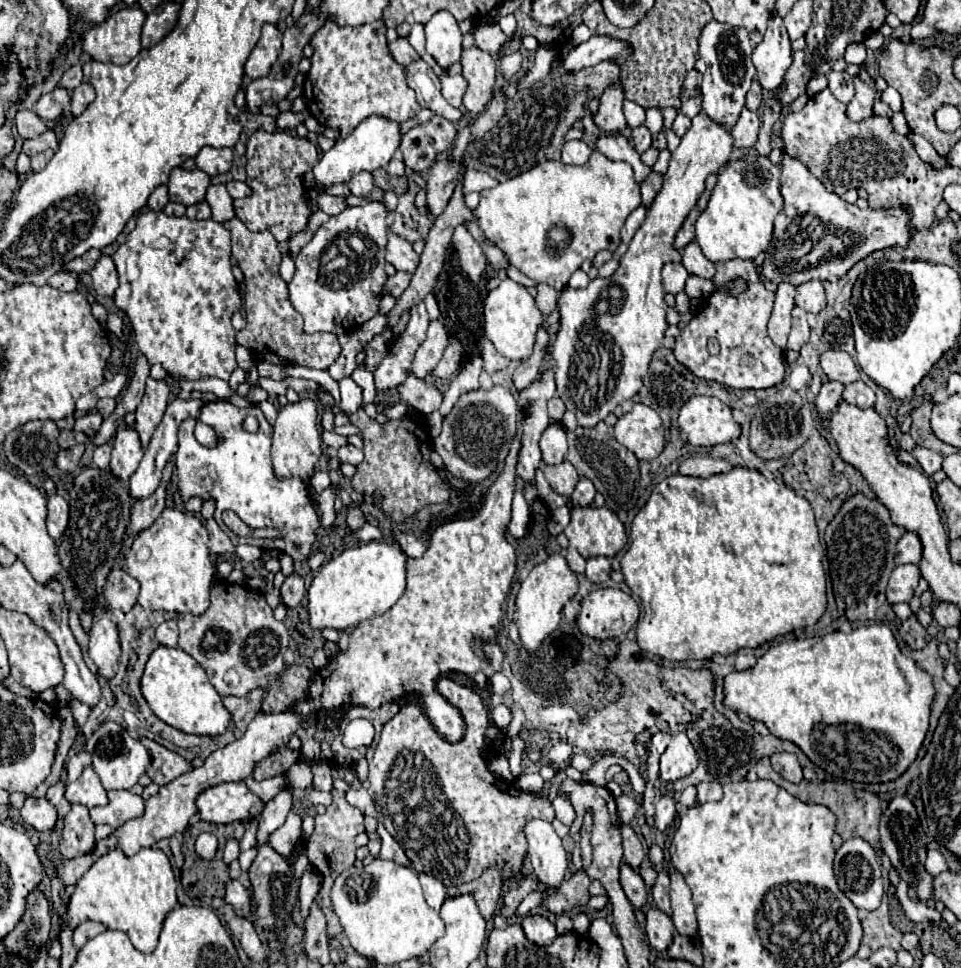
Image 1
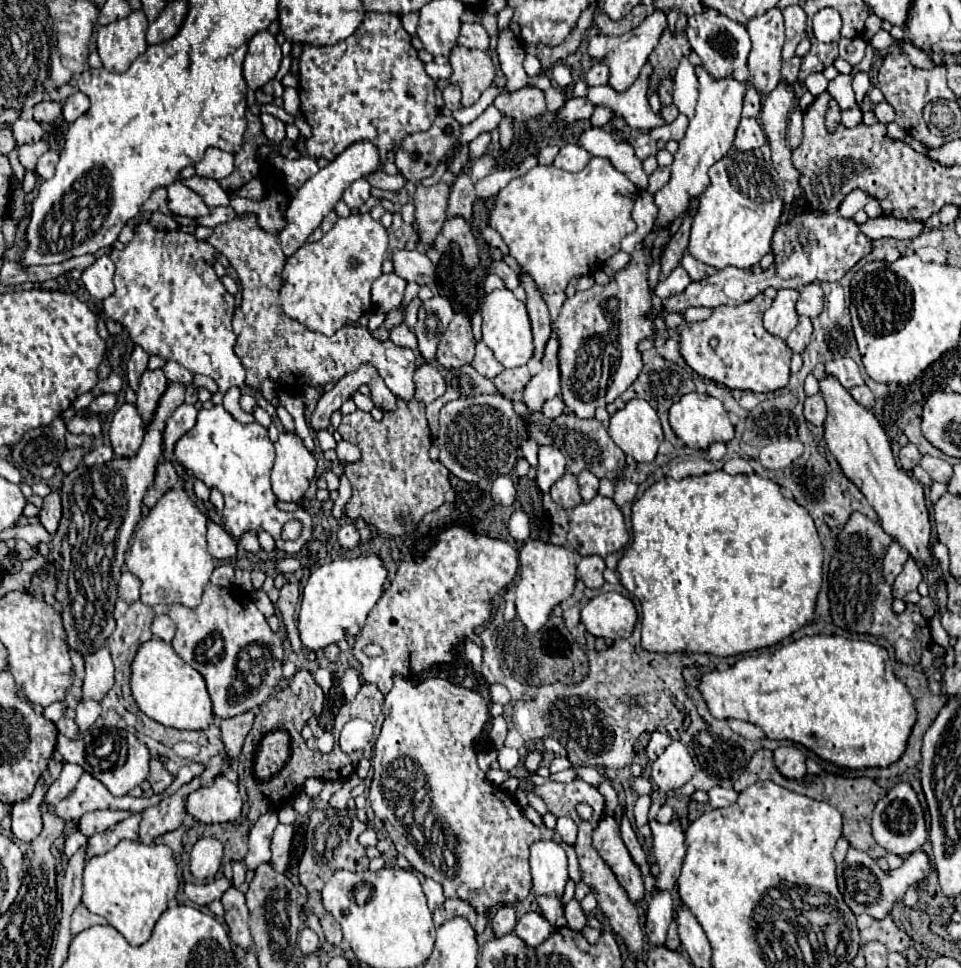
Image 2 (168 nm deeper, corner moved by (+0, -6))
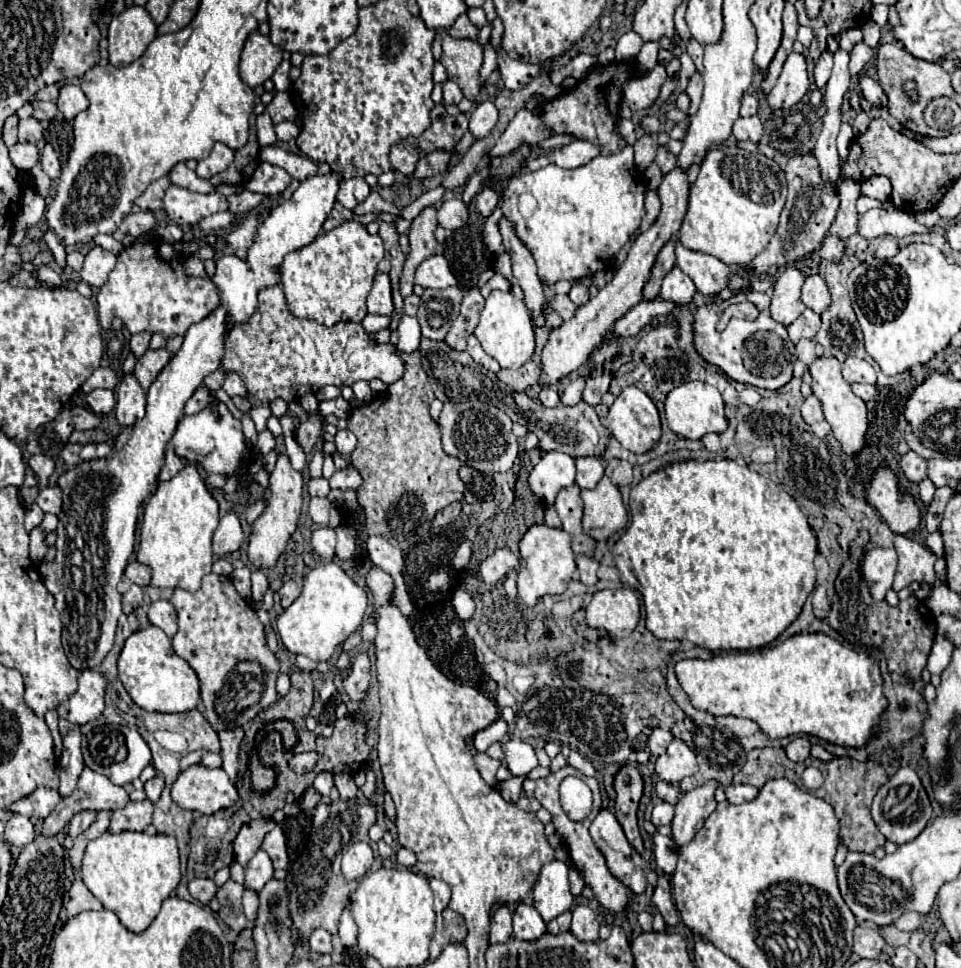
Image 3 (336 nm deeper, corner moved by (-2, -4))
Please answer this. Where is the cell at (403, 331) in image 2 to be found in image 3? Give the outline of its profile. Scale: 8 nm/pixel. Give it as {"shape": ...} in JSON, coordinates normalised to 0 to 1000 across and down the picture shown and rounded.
{"shape":[[[419,326],[415,331],[415,353],[413,353],[413,362],[415,364],[432,364],[438,355],[438,341],[436,341],[436,333],[428,326]]]}

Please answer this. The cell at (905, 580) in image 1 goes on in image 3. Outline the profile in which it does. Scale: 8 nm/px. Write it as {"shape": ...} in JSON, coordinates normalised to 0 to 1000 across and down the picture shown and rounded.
{"shape":[[[931,554],[931,568],[935,574],[935,587],[933,587],[931,601],[929,601],[931,612],[935,612],[938,607],[950,601],[971,603],[973,599],[971,583],[975,579],[971,570],[967,570],[963,564],[954,562],[946,554]]]}

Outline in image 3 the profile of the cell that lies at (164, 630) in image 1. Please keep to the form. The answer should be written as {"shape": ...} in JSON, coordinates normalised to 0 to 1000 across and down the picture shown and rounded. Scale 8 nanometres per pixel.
{"shape":[[[172,620],[159,622],[153,636],[155,636],[155,643],[159,647],[168,649],[176,659],[182,657],[182,653],[184,653],[184,632],[178,626],[178,622],[172,622]]]}

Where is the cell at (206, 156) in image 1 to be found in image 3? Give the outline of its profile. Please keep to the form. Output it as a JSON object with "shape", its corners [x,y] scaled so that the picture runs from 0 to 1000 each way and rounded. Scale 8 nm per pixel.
{"shape":[[[226,147],[222,151],[220,159],[213,165],[207,167],[203,178],[205,178],[207,184],[220,184],[220,182],[232,178],[240,167],[242,167],[242,155],[236,153],[234,149],[230,149],[230,147]]]}

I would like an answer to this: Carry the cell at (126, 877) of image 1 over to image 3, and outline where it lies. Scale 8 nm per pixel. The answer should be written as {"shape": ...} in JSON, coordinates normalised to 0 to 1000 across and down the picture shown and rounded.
{"shape":[[[109,860],[91,872],[84,903],[88,915],[105,930],[107,938],[120,942],[132,961],[147,965],[161,950],[170,930],[182,921],[188,909],[184,870],[180,864],[170,862],[155,864],[149,860]]]}

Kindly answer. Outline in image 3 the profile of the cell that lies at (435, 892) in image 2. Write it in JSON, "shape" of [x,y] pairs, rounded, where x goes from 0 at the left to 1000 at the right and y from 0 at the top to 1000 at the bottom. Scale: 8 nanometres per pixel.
{"shape":[[[448,907],[446,909],[446,915],[453,924],[453,942],[459,942],[465,934],[467,934],[467,928],[469,928],[469,917],[465,911],[461,909],[455,909],[455,907]]]}

